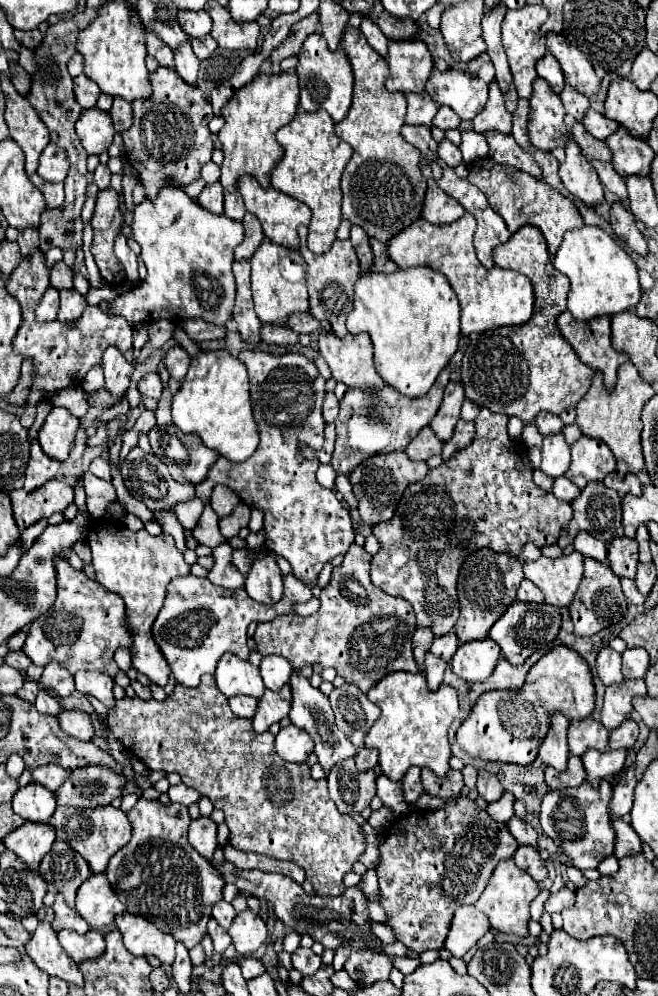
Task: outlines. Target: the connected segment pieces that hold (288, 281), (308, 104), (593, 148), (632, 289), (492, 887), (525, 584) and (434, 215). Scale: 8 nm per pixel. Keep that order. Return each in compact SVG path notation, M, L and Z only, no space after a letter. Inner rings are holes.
M262 241L260 249L252 255L252 295L254 309L258 317L266 323L282 325L294 311L308 311L308 291L306 291L306 265L298 251L284 249L284 245L272 245L272 241Z
M308 35L300 51L300 63L296 67L300 77L300 109L318 111L324 109L330 113L334 123L346 117L352 103L352 67L342 49L330 51L322 35Z
M574 123L572 127L572 137L574 141L580 145L582 153L588 157L588 159L600 159L600 161L612 161L612 153L608 149L608 145L596 137L592 137L582 123Z
M584 225L580 229L570 229L568 233L564 233L564 241L558 253L554 255L552 263L570 279L568 311L578 321L628 311L640 301L642 289L638 283L636 263L600 227Z
M512 859L500 861L500 865L496 865L484 893L476 901L476 909L484 911L488 915L492 929L524 937L524 935L528 935L526 925L530 919L530 901L538 895L538 891L540 891L538 883L528 873L524 873Z
M522 579L520 587L518 587L518 595L516 595L518 601L534 601L534 603L542 603L544 601L544 593L540 593L540 589L528 581L528 579Z
M426 161L422 163L422 175L426 177L426 183L428 183L426 199L424 199L424 207L422 207L422 217L434 225L458 221L464 213L464 207L454 197L448 197L448 193L444 193L436 185L432 171L430 171L430 165Z

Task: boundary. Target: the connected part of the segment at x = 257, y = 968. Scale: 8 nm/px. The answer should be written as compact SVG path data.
M240 957L240 959L238 959L238 965L240 965L242 975L244 975L246 979L258 977L258 975L262 975L262 973L266 971L266 969L264 969L264 965L262 965L262 961L252 959L252 957Z

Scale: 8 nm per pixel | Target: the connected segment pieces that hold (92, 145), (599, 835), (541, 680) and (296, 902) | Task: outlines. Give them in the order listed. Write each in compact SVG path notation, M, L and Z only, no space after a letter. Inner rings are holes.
M92 107L92 109L84 109L76 121L76 133L82 139L82 145L88 153L100 155L102 151L106 151L112 143L114 137L114 125L110 119L110 113Z
M584 781L580 787L568 787L568 789L556 789L548 791L542 799L540 809L540 825L548 837L552 837L560 849L572 857L574 865L578 869L594 869L598 863L612 855L614 851L614 829L610 825L608 815L608 801L612 797L612 789L608 781L600 781L600 785L594 789Z
M558 645L554 649L550 649L548 653L544 653L540 657L540 661L536 661L528 675L526 675L526 683L522 685L520 693L516 691L486 691L478 697L476 705L472 707L470 715L464 719L464 723L460 725L456 739L458 745L464 747L466 753L484 759L484 761L500 761L500 763L516 763L516 765L530 765L536 755L538 755L538 745L542 743L546 731L544 727L548 727L550 721L550 713L552 711L562 711L566 715L566 719L584 719L592 713L594 709L594 683L592 683L592 673L588 663L584 661L584 657L580 657L580 653L572 653L572 649L568 649L566 645Z
M208 859L208 863L224 877L226 883L236 885L240 893L254 895L258 899L272 903L276 907L274 909L276 917L288 929L298 931L298 933L308 933L308 935L312 935L312 939L316 939L318 943L322 943L328 949L336 949L340 945L350 945L354 951L376 947L376 937L370 933L370 927L368 927L370 917L366 911L366 897L358 887L346 889L340 897L316 897L316 895L304 893L302 887L286 875L264 873L264 871L244 871L244 869L238 869L230 861L216 865L214 859Z

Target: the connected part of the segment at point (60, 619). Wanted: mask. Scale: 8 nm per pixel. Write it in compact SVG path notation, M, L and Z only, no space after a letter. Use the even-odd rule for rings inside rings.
M60 555L54 557L58 597L48 613L42 613L32 621L28 629L26 643L22 651L30 657L34 665L46 665L52 659L68 667L70 673L76 671L104 671L110 677L118 673L114 663L114 651L118 647L130 647L132 639L128 629L124 629L124 601L100 587L100 583L88 579L82 571L76 571Z

